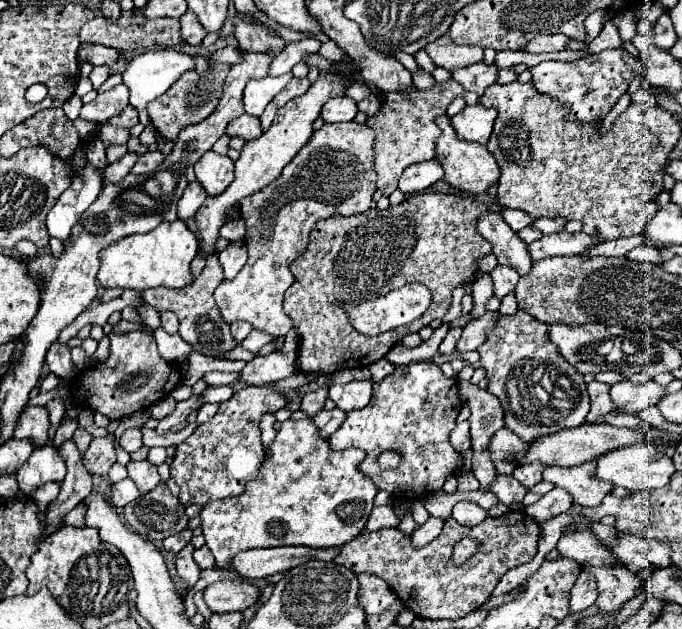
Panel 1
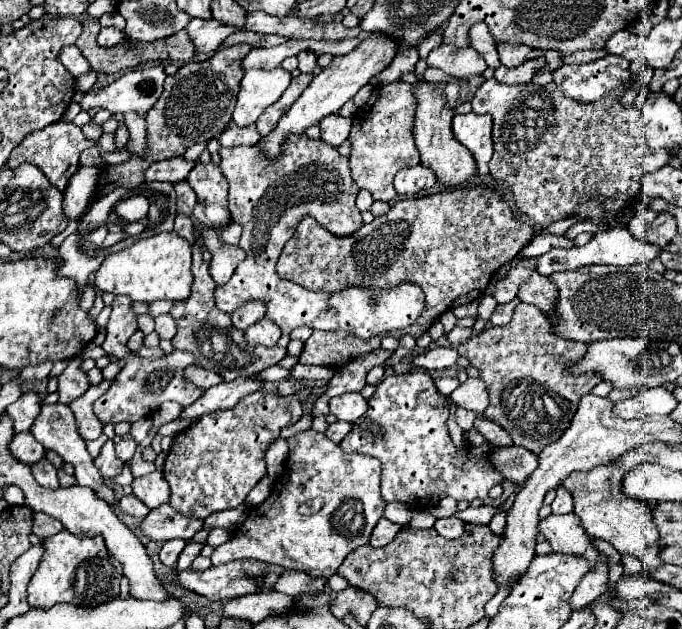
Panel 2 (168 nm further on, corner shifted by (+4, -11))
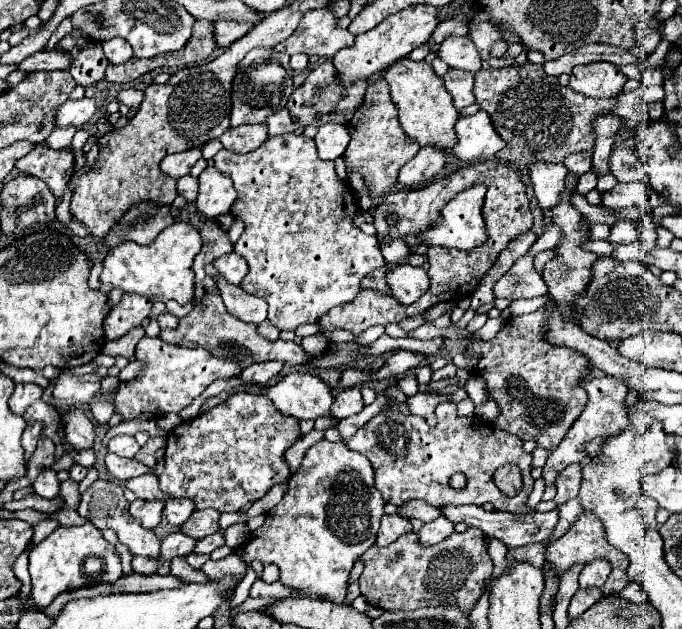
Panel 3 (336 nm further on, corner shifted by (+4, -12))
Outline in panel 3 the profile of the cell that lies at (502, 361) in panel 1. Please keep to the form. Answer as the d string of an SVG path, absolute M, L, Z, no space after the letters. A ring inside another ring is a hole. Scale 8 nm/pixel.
M549 302L537 312L515 316L503 324L493 340L473 340L469 346L469 352L479 358L477 374L483 376L491 398L501 410L495 426L519 436L521 440L535 440L547 450L553 450L561 444L567 430L583 412L587 402L583 380L591 372L591 364L583 354L547 342L545 324L551 316L551 310L553 304Z

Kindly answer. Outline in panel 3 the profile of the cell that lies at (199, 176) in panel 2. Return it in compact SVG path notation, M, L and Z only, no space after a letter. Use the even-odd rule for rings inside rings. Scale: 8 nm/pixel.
M207 168L199 176L199 196L195 202L195 208L205 218L217 218L221 214L227 214L237 198L237 192L233 188L233 182L221 174L217 168Z

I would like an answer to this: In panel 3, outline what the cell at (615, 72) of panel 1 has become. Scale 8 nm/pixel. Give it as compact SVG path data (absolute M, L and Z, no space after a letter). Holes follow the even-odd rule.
M593 62L573 68L569 88L589 98L611 98L623 90L625 82L627 78L617 66L609 62Z

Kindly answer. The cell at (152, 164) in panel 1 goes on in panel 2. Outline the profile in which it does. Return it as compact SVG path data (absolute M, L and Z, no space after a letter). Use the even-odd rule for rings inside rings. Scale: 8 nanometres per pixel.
M173 157L173 159L167 159L167 161L157 161L157 163L151 163L149 169L145 171L145 181L147 183L151 183L151 181L179 183L179 181L187 179L193 165L195 163L187 163L181 157Z

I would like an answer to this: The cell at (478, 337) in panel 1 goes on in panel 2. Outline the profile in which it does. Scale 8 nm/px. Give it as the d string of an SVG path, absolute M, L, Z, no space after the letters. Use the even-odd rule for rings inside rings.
M435 347L435 349L423 349L423 351L415 351L413 355L413 363L417 367L423 369L435 369L435 371L443 371L447 367L455 367L457 365L459 355L455 353L453 347Z

